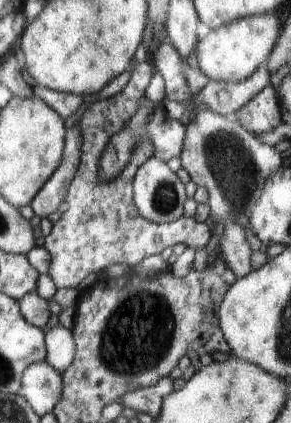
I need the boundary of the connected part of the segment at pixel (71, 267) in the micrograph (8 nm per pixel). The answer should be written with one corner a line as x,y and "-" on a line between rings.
149,60
133,63
132,73
122,92
112,97
95,101
85,107
78,121
81,132
81,154
79,166
67,189
67,210
58,222
52,226
51,233
45,237
43,247
51,255
49,276
56,288
76,288
90,273
97,273
112,264
127,264
134,267
143,258
160,254
165,248
184,244
186,248
205,250
211,240
211,227
200,223
195,217
184,214
169,223
157,224
146,220
139,214
132,197
132,182
139,166
153,156
153,144
143,140
135,146
131,160
123,172
113,180
102,180
99,173
99,158
109,144
109,138
115,136
137,112
139,100
145,96
145,89
153,78

